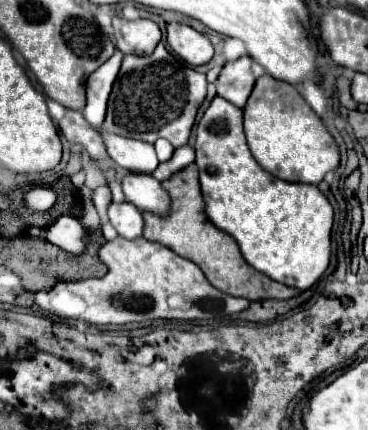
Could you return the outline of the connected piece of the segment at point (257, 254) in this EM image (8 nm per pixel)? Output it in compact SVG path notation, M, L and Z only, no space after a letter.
M221 96L213 98L211 106L205 110L197 126L195 154L197 154L195 162L199 166L201 190L205 198L205 212L219 230L227 232L237 240L247 264L287 286L295 286L299 290L311 288L323 276L331 260L333 206L319 192L319 188L315 184L295 184L269 176L269 172L263 170L249 152L243 134L243 110L233 106Z

